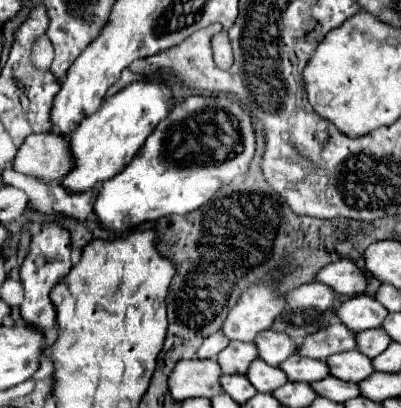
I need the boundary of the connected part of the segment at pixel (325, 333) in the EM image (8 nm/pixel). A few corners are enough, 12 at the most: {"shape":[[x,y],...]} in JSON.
{"shape":[[345,324],[307,336],[297,354],[315,360],[355,350]]}

